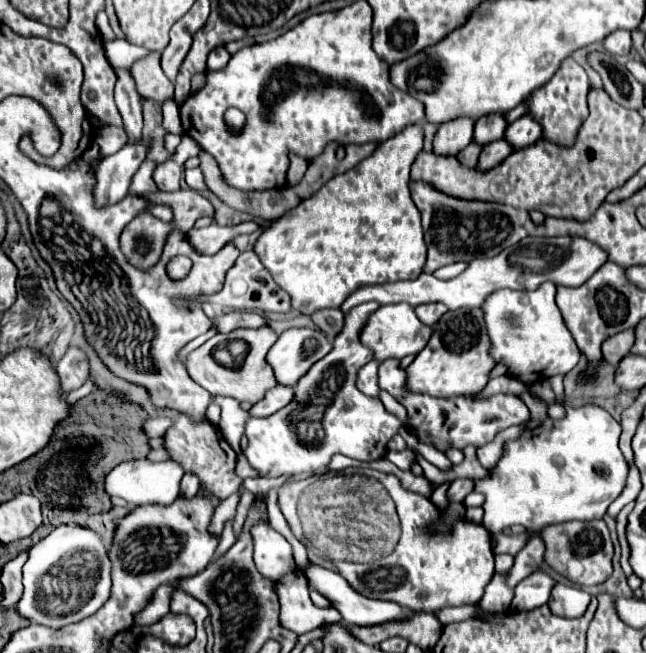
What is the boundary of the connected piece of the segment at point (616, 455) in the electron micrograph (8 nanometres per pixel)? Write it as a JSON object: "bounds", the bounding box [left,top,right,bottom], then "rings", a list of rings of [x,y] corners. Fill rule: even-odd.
{"bounds":[475,403,629,535],"rings":[[[585,403],[581,407],[569,407],[561,421],[551,425],[551,419],[545,419],[535,429],[525,429],[519,439],[505,441],[503,455],[497,461],[495,469],[483,479],[475,481],[475,491],[485,495],[483,503],[483,527],[493,535],[501,533],[509,525],[523,525],[529,531],[539,531],[553,523],[565,521],[585,521],[585,519],[603,519],[607,507],[621,495],[629,465],[617,445],[621,425],[599,405]]]}

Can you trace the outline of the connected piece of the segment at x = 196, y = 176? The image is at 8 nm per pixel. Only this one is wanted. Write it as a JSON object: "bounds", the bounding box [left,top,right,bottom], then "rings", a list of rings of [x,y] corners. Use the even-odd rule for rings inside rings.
{"bounds":[185,167,207,190],"rings":[[[198,167],[185,170],[185,181],[193,190],[207,189],[203,174]]]}

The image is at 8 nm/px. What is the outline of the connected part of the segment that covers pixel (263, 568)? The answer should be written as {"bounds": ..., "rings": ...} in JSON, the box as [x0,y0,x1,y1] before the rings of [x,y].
{"bounds":[249,521,295,581],"rings":[[[257,521],[251,529],[249,529],[251,537],[253,537],[253,559],[257,565],[257,571],[271,581],[277,581],[283,575],[295,571],[295,562],[293,553],[291,553],[291,545],[289,541],[275,531],[273,527],[269,527],[267,521]]]}

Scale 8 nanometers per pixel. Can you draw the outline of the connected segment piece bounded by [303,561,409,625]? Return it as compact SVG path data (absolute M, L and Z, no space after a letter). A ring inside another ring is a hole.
M307 561L307 565L303 567L303 575L305 575L309 587L313 587L317 593L321 593L323 597L327 597L331 601L331 607L335 607L341 613L345 625L377 625L377 623L385 623L385 621L391 621L391 619L409 617L409 611L399 607L397 603L367 599L367 597L359 595L357 591L353 591L339 573L335 573L331 569L325 569L321 565L315 565L311 561Z

